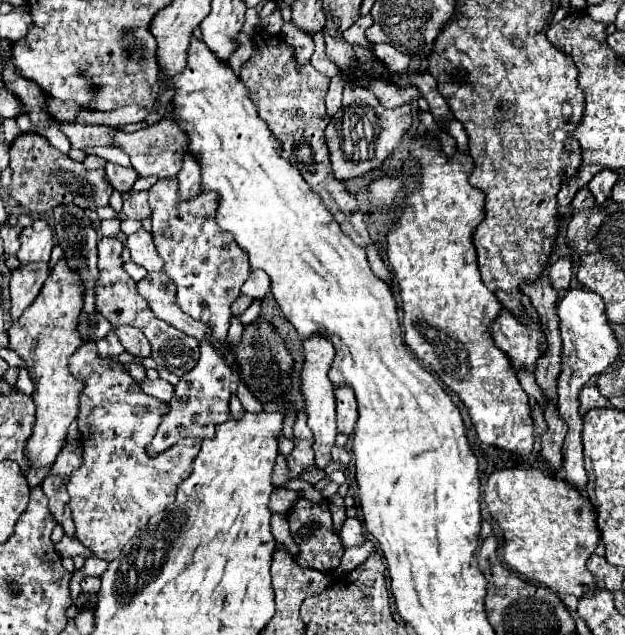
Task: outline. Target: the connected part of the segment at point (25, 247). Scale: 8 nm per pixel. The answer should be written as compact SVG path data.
M34 220L34 224L30 228L24 228L20 232L20 242L22 242L22 246L20 246L16 258L22 264L50 260L54 236L52 236L52 228L48 226L46 220Z

